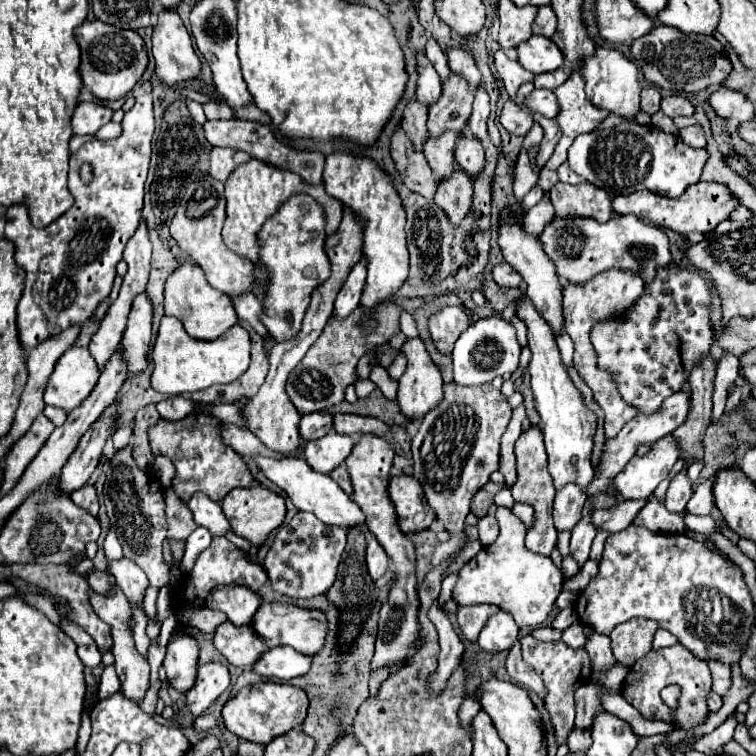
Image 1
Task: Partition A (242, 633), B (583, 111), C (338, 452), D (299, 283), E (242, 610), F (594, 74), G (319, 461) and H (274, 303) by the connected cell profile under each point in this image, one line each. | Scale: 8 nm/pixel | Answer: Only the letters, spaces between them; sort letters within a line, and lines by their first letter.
A
B
C G
D H
E
F

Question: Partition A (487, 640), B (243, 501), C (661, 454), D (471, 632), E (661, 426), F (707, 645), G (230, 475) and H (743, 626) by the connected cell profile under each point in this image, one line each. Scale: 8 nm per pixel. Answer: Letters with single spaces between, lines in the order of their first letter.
A
B
C
D
E
F H
G

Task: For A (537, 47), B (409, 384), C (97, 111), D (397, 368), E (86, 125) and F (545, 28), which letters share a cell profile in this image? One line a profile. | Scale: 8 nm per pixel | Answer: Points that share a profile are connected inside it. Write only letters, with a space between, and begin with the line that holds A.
A
B
C E
D
F

